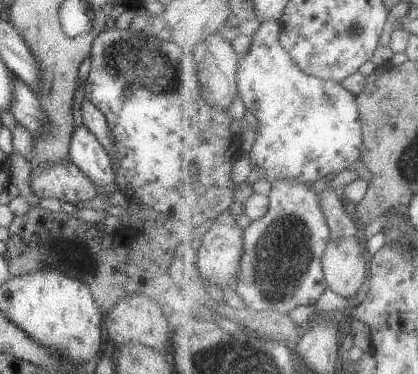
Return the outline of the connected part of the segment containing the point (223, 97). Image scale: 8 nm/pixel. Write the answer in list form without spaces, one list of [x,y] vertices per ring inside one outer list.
[[[222,33],[213,34],[201,42],[195,52],[196,70],[201,76],[203,95],[212,106],[220,107],[223,110],[229,109],[237,101],[237,97],[240,97],[239,68],[242,57],[237,53],[233,42]]]

